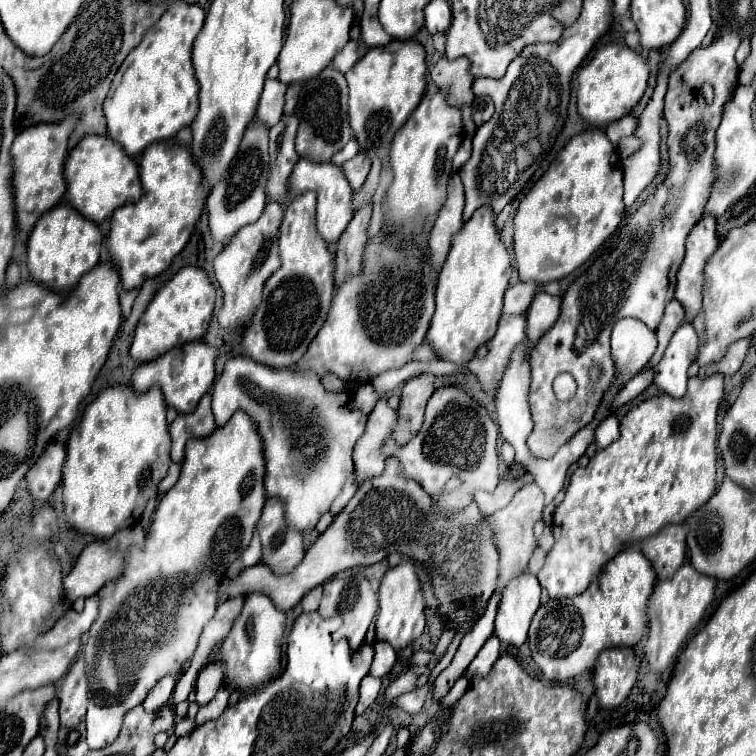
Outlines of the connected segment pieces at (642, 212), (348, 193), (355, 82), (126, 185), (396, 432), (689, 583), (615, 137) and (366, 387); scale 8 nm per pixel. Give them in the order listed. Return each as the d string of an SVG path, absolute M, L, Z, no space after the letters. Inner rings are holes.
M728 28L728 30L724 30L722 32L722 36L720 38L714 38L714 42L710 44L710 46L702 46L702 48L698 48L696 52L692 52L690 54L690 58L688 60L684 60L682 64L680 64L680 68L676 68L676 72L670 76L670 88L668 88L668 94L666 94L666 106L664 106L664 118L666 118L666 122L668 122L668 130L670 130L670 134L668 134L668 156L670 156L670 170L668 170L668 174L666 174L666 178L664 178L664 182L662 184L658 184L658 188L648 196L648 200L636 210L636 214L634 216L630 216L628 220L626 220L626 224L624 224L624 228L620 230L620 236L618 236L618 246L612 246L610 248L610 256L608 256L608 260L606 262L594 262L582 276L578 276L576 278L576 282L572 282L570 286L568 286L568 290L566 290L566 294L562 296L562 308L560 308L560 318L556 320L556 324L540 338L540 342L536 344L536 348L530 352L530 378L532 378L532 382L530 382L530 398L528 398L528 402L530 402L530 410L532 410L532 420L536 422L534 424L534 430L532 430L532 434L528 436L528 448L530 448L530 452L534 454L534 456L540 456L540 458L550 458L552 454L556 454L556 450L564 444L564 442L568 442L580 428L584 428L592 418L594 418L594 414L596 414L596 410L598 410L598 406L600 406L600 400L602 400L602 396L604 396L604 392L610 388L610 384L612 384L612 380L614 380L614 376L616 376L616 366L614 366L614 360L612 360L612 354L610 354L610 332L612 332L612 326L614 324L608 324L608 316L616 316L616 318L626 318L626 316L632 316L632 318L636 318L636 320L642 320L646 326L650 326L652 330L656 330L656 326L658 326L658 322L660 322L660 318L662 318L662 314L664 314L664 308L666 308L666 304L674 298L674 288L676 288L676 272L678 272L678 268L680 268L680 264L682 264L682 260L684 260L684 254L686 254L686 248L684 248L684 240L686 240L686 236L688 236L688 232L690 232L690 228L692 228L692 224L696 224L696 220L700 220L702 218L702 214L704 214L704 206L706 206L706 202L708 202L708 196L710 196L710 186L712 186L712 180L714 180L714 150L716 150L716 142L714 142L714 134L716 134L716 128L720 126L720 118L722 118L722 108L724 108L724 104L726 104L726 100L730 100L730 96L732 96L732 92L734 92L734 84L736 84L736 76L738 76L738 64L736 64L736 60L734 60L734 54L736 54L736 50L738 50L738 46L740 46L740 40L742 40L742 34L740 32L736 32L736 30L732 30L732 28ZM704 82L710 82L712 84L712 88L714 88L714 94L716 94L716 98L714 98L714 102L712 104L704 104L704 100L700 102L700 86L704 84ZM594 364L598 364L598 366L602 366L602 376L600 376L600 382L598 382L598 386L594 388L594 390L590 390L590 380L588 380L588 370L594 366ZM560 372L570 372L574 378L576 378L576 384L578 384L578 392L576 392L576 396L570 400L570 402L558 402L556 400L556 396L554 396L554 392L552 392L552 382L554 382L554 378L560 374Z
M306 158L298 160L292 176L290 176L290 192L292 198L300 196L308 190L316 190L318 194L318 232L326 242L338 242L338 238L342 236L344 228L348 226L350 218L352 218L352 188L342 172L340 166L332 164L332 162L324 162L324 164L314 164Z
M392 40L388 48L370 48L348 72L350 128L364 150L392 142L398 128L414 112L426 90L426 50L416 40Z
M86 134L76 148L68 154L64 162L64 178L68 176L68 202L76 208L84 218L100 224L110 218L112 212L128 202L136 202L142 196L138 166L136 162L108 136ZM68 164L68 166L66 166ZM68 168L68 172L66 172Z
M420 374L404 384L400 406L398 406L398 422L392 430L392 438L396 440L396 444L404 446L418 434L424 422L424 408L432 392L434 392L432 374Z
M684 564L680 572L676 572L676 576L672 576L670 580L656 582L646 606L648 638L644 644L644 660L652 672L662 674L672 664L676 654L686 644L690 632L700 624L706 608L714 600L714 588L716 578L696 572L692 564Z
M628 114L628 116L612 122L612 124L606 128L606 134L608 134L608 138L612 140L612 144L618 144L624 136L634 134L636 124L638 124L638 120L636 120L632 114Z
M362 384L354 394L354 406L364 410L366 414L370 414L374 404L378 402L378 398L380 398L380 394L372 388L372 384Z

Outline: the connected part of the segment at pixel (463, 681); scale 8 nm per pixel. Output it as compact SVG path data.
M462 676L460 680L456 680L454 688L450 690L450 694L442 700L442 710L448 710L448 708L450 708L450 706L452 706L452 704L454 704L454 702L456 702L464 692L466 692L468 684L470 684L470 682L468 682L468 678L466 678L466 676Z

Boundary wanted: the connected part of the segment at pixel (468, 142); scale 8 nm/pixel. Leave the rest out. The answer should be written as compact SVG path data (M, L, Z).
M464 138L454 156L454 170L460 170L464 166L464 162L470 158L470 154L472 154L472 138Z

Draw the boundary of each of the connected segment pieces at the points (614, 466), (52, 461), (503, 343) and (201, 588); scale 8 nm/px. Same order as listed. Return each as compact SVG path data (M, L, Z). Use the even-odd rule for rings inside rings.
M712 374L708 378L690 378L688 382L688 392L686 396L682 398L672 398L668 394L660 394L660 396L654 396L654 398L648 398L644 402L640 402L638 406L634 406L630 412L626 412L626 416L620 418L620 438L616 442L612 442L610 446L598 450L586 468L576 468L576 472L572 474L572 480L570 480L570 486L566 490L566 496L562 500L562 504L554 510L554 522L552 522L552 532L554 532L554 546L552 550L548 552L546 556L546 564L542 566L542 570L538 572L538 580L542 584L542 588L548 590L550 598L564 598L564 596L578 596L580 592L584 592L588 588L588 584L596 578L596 574L600 572L600 568L612 560L612 556L616 556L622 546L626 544L632 544L632 542L640 542L648 536L652 536L652 532L658 532L664 524L680 524L684 522L694 510L698 510L706 500L710 500L710 496L716 492L716 438L718 438L718 422L716 422L716 414L718 414L718 406L720 406L720 400L724 396L724 376L722 374Z
M50 442L36 464L28 470L28 490L36 500L48 500L62 480L62 464L66 460L66 448L58 442Z
M512 316L508 320L500 320L496 336L488 342L486 356L474 356L468 362L468 370L472 370L484 392L494 398L500 378L508 366L510 352L526 337L526 316Z
M236 412L226 426L218 428L208 438L188 440L180 478L174 488L162 496L142 550L130 548L124 558L124 572L116 580L104 584L104 588L98 592L100 614L90 628L90 636L116 656L120 684L114 696L108 696L108 690L98 686L96 680L90 684L90 702L86 714L90 748L104 748L112 744L120 734L124 714L142 704L146 694L160 678L182 672L184 664L192 658L202 628L216 612L218 586L228 566L248 548L264 502L262 440L246 412Z

